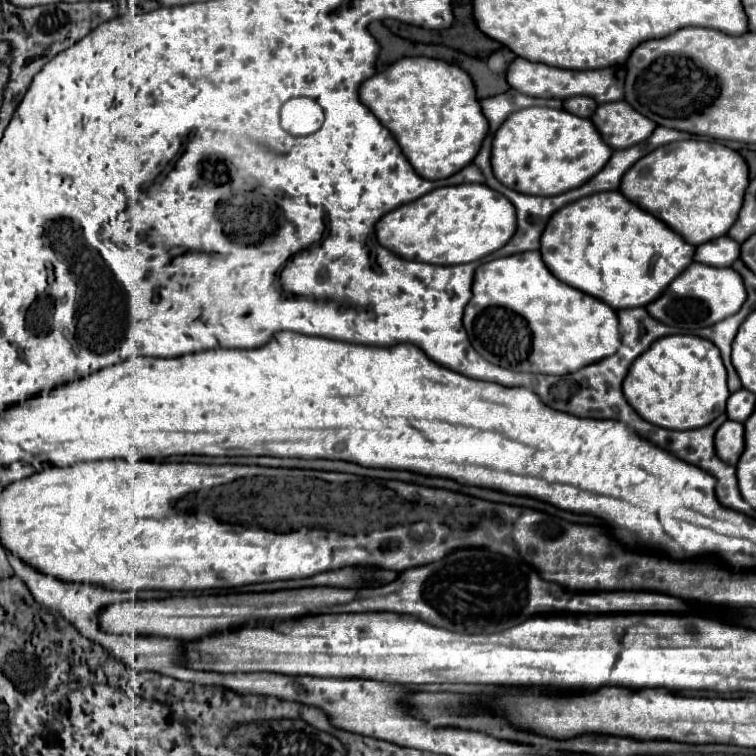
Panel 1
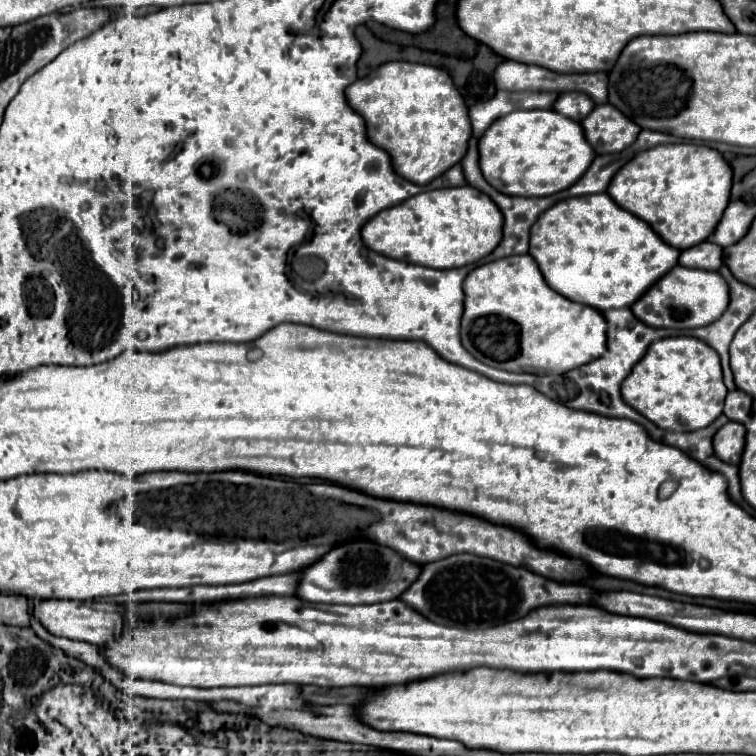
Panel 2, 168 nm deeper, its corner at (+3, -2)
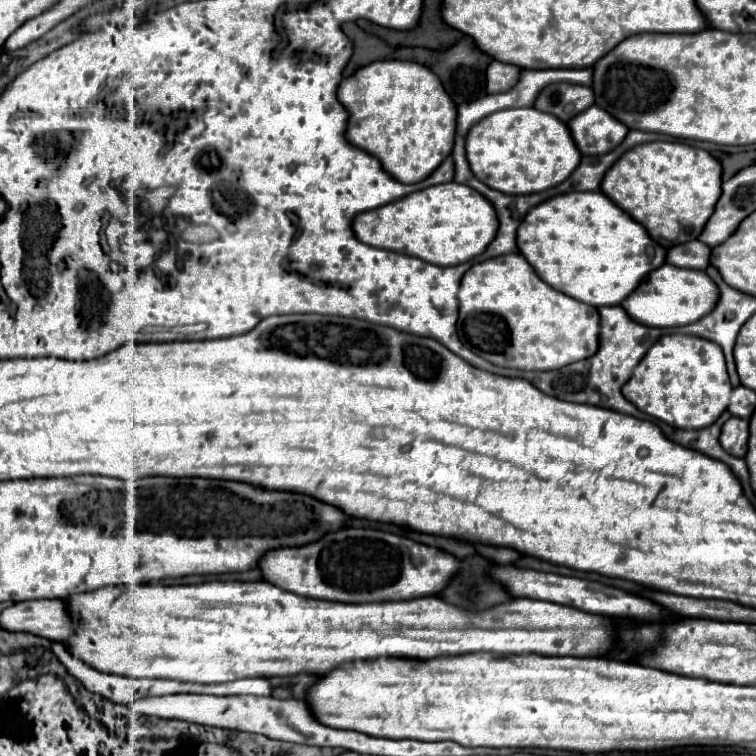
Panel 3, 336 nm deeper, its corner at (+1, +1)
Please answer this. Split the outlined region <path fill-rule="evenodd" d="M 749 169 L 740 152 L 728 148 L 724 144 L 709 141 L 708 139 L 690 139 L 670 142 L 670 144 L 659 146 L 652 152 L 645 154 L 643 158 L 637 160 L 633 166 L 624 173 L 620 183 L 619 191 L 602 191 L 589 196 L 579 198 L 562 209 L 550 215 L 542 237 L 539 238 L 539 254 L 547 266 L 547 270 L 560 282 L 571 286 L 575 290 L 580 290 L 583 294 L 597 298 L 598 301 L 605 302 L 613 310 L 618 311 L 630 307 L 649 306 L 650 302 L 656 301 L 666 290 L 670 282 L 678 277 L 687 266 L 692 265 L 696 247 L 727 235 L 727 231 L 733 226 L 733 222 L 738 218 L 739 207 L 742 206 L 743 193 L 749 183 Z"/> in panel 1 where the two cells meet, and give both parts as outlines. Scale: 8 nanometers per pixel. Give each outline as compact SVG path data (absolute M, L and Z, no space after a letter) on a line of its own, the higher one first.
M699 138L670 142L645 154L624 173L619 191L630 202L646 210L646 213L662 220L675 234L679 234L683 241L698 247L727 235L727 231L738 218L743 193L749 181L749 169L740 152L724 144Z
M620 191L589 194L562 206L562 209L550 215L542 237L539 238L539 254L547 270L558 281L605 302L615 311L645 307L656 301L670 282L673 282L687 266L692 265L695 251L695 246L683 241L683 238L675 234L662 220L630 202Z

